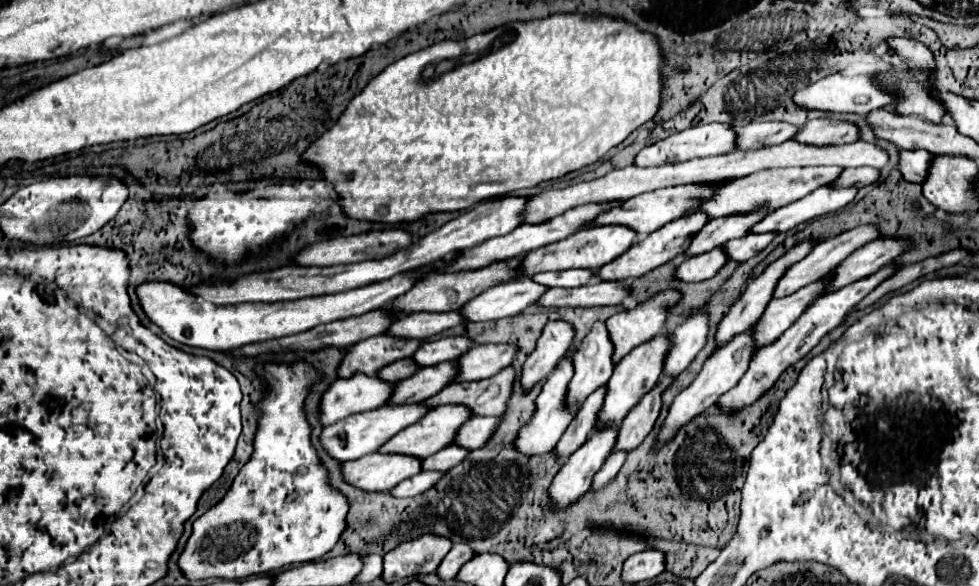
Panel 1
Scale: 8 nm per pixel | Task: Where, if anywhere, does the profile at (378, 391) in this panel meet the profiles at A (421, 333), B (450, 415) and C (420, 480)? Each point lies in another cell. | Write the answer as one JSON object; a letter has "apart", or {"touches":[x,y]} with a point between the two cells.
{"A":"apart","B":"apart","C":"apart"}

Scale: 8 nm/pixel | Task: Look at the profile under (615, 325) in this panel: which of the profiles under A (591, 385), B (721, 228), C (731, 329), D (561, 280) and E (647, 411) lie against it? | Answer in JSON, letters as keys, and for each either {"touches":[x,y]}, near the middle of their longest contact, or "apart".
{"A":{"touches":[611,344]},"B":"apart","C":"apart","D":"apart","E":"apart"}

